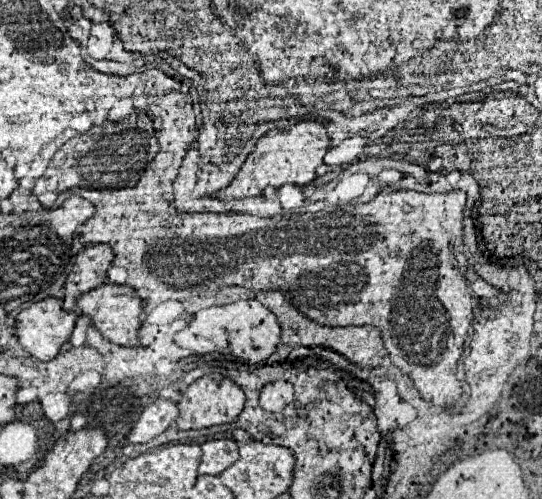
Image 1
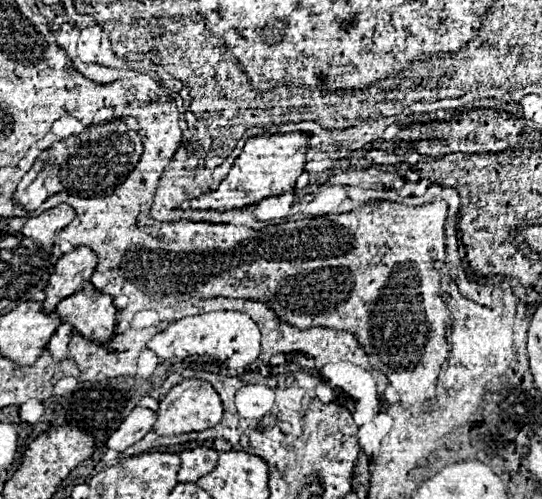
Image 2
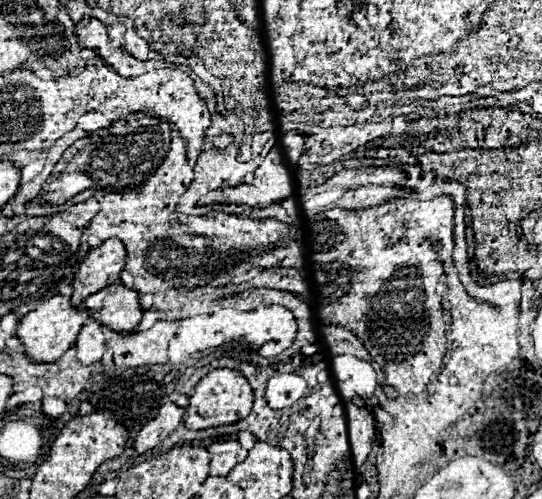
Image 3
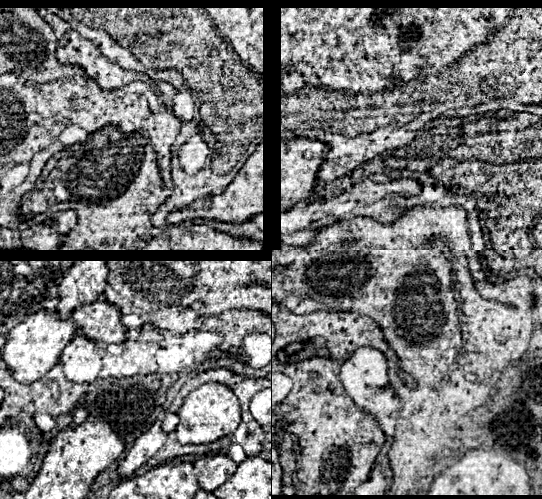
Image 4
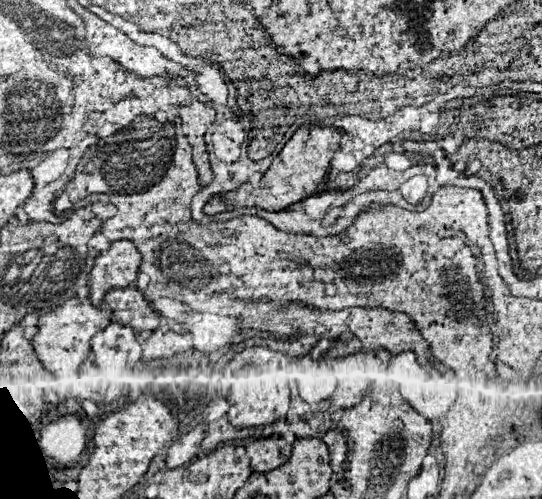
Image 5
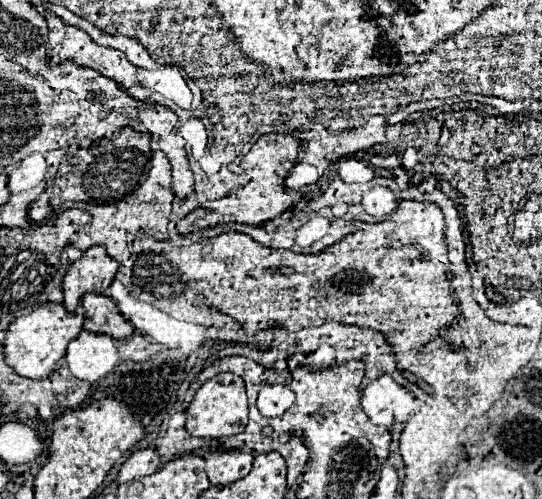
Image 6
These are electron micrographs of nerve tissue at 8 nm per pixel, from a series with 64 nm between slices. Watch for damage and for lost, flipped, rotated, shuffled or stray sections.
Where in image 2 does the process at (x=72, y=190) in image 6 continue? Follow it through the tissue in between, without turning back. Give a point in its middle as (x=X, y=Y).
(x=87, y=165)

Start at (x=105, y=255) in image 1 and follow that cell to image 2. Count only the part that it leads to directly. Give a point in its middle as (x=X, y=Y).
(x=72, y=274)

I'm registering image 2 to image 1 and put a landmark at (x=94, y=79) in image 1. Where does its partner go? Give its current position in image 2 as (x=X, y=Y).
(x=79, y=83)

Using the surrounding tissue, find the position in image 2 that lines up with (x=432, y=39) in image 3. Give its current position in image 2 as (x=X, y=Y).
(x=431, y=46)

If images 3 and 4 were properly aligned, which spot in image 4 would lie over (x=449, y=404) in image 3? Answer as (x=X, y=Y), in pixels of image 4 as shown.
(x=466, y=395)

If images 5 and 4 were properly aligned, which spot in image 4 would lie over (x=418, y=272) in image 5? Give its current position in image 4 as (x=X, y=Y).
(x=386, y=279)

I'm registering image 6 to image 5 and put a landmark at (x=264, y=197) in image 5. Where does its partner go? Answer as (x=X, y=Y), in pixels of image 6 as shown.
(x=243, y=209)

